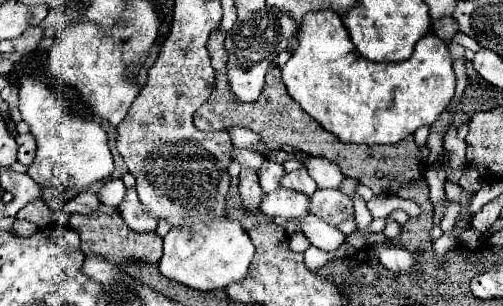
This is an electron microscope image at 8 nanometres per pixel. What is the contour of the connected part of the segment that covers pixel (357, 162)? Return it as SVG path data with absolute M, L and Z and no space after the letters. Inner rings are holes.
M212 32L212 38L208 40L208 52L212 58L212 66L216 70L216 88L212 92L212 96L208 98L208 102L204 106L200 106L200 110L194 114L194 126L198 130L204 132L214 132L214 130L226 130L228 126L244 126L254 130L256 134L260 134L262 142L270 148L270 150L280 150L282 146L292 146L294 150L306 152L310 156L318 156L318 158L326 158L334 164L340 166L342 174L348 178L358 178L364 186L372 188L374 194L382 194L388 186L390 192L394 194L394 190L408 180L418 180L422 178L424 170L426 170L426 158L428 158L428 150L424 148L418 150L414 144L414 138L408 136L398 144L392 146L358 146L358 144L346 144L340 142L334 134L326 132L314 118L310 118L300 104L288 96L286 86L280 78L280 66L286 64L288 60L288 52L278 54L278 58L268 67L266 75L266 85L260 98L252 104L240 104L232 98L230 90L228 90L228 82L226 82L226 50L224 50L224 34L222 32Z

